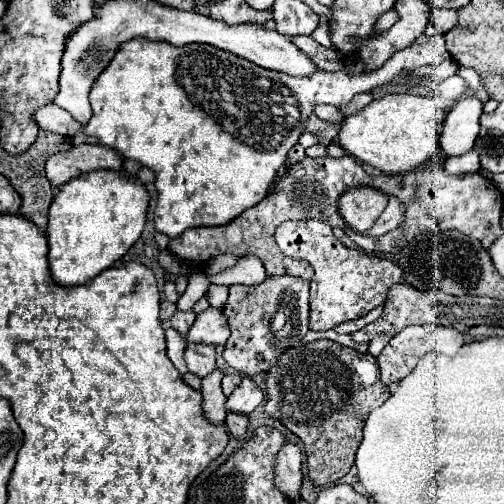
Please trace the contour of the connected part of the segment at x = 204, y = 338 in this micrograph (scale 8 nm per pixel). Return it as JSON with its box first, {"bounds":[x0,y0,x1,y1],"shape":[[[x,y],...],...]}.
{"bounds":[188,308,230,344],"shape":[[[208,308],[196,316],[196,322],[188,330],[188,342],[204,342],[204,344],[224,344],[230,336],[228,320],[220,308]]]}

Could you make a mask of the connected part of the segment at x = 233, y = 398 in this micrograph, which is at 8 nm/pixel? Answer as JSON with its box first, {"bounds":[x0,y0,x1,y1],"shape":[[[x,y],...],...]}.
{"bounds":[226,376,264,414],"shape":[[[246,376],[236,388],[234,392],[226,398],[226,412],[238,412],[238,414],[250,414],[260,402],[264,400],[262,390]]]}

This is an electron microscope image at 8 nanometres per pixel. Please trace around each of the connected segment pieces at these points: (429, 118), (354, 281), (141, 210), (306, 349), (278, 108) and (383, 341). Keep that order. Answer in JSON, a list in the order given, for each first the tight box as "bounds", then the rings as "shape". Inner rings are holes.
[{"bounds":[338,94,450,174],"shape":[[[388,94],[372,100],[364,110],[354,116],[346,116],[338,134],[338,144],[384,174],[404,174],[416,170],[436,156],[440,150],[440,124],[450,108],[450,102],[440,96],[418,94]]]},{"bounds":[276,220,402,330],"shape":[[[298,220],[298,222],[284,222],[276,228],[276,244],[284,254],[296,260],[306,260],[314,268],[314,278],[310,280],[310,328],[312,330],[328,330],[346,320],[356,320],[366,316],[372,308],[384,302],[388,288],[392,284],[402,282],[402,272],[396,264],[386,258],[366,254],[362,250],[346,248],[340,240],[334,238],[332,228],[320,220]]]},{"bounds":[48,170,148,288],"shape":[[[92,170],[66,182],[48,210],[48,264],[52,280],[70,288],[90,282],[114,266],[140,238],[146,222],[148,192],[124,170]]]},{"bounds":[264,340,390,486],"shape":[[[314,340],[310,344],[298,344],[294,348],[286,348],[276,364],[266,374],[266,400],[264,400],[264,414],[270,418],[276,418],[280,424],[284,424],[292,434],[296,434],[306,452],[306,464],[308,464],[308,476],[314,482],[314,486],[328,486],[336,484],[354,464],[356,450],[362,442],[362,428],[366,416],[384,404],[390,396],[388,388],[380,384],[380,374],[376,362],[360,354],[352,348],[340,346],[332,340]]]},{"bounds":[82,34,450,238],"shape":[[[422,34],[418,40],[414,40],[414,44],[410,44],[410,46],[406,46],[404,50],[398,50],[398,52],[394,52],[394,56],[382,66],[382,68],[378,68],[376,72],[370,72],[370,74],[348,74],[348,72],[324,72],[324,70],[320,70],[320,72],[316,72],[316,74],[312,74],[312,76],[308,76],[308,78],[294,78],[294,76],[288,76],[288,74],[282,74],[282,72],[274,72],[274,70],[266,70],[266,68],[260,68],[260,66],[256,66],[256,64],[252,64],[252,62],[248,62],[248,60],[244,60],[244,58],[238,58],[238,56],[234,56],[234,54],[230,54],[230,52],[226,52],[226,50],[218,50],[218,48],[214,48],[214,46],[206,46],[204,50],[198,50],[198,46],[194,46],[194,44],[186,44],[186,46],[172,46],[172,44],[168,44],[168,42],[152,42],[152,40],[148,40],[148,38],[134,38],[134,40],[128,40],[128,42],[124,42],[122,46],[120,46],[120,50],[116,52],[116,56],[110,60],[110,64],[106,66],[106,70],[96,78],[96,82],[92,84],[92,90],[90,90],[90,104],[92,104],[92,110],[94,110],[94,114],[92,114],[92,118],[90,118],[90,122],[82,128],[82,132],[86,134],[86,136],[92,136],[92,138],[98,138],[98,144],[102,144],[102,146],[108,146],[108,148],[114,148],[114,150],[118,150],[124,158],[130,158],[130,160],[136,160],[136,162],[140,162],[142,166],[146,166],[146,168],[150,168],[150,170],[154,170],[155,174],[155,187],[158,192],[158,198],[156,200],[156,210],[154,210],[154,226],[156,226],[156,230],[158,232],[164,232],[166,236],[170,236],[170,238],[176,238],[176,236],[180,236],[186,228],[192,228],[192,226],[222,226],[222,224],[228,224],[230,220],[234,220],[240,212],[244,212],[246,208],[252,208],[254,204],[258,204],[262,198],[264,198],[264,194],[268,192],[268,188],[270,188],[270,184],[274,182],[274,178],[278,176],[278,170],[284,166],[284,162],[286,162],[286,156],[288,156],[288,152],[290,152],[290,148],[298,142],[298,138],[302,136],[302,132],[304,132],[304,128],[306,128],[306,124],[308,124],[308,118],[310,118],[310,114],[314,114],[314,108],[318,106],[318,104],[332,104],[332,106],[336,106],[336,108],[340,108],[340,106],[346,106],[346,104],[350,104],[350,100],[356,96],[356,94],[362,94],[362,92],[370,92],[372,88],[376,88],[376,86],[384,86],[384,84],[392,84],[400,74],[408,74],[408,72],[412,72],[412,70],[416,70],[416,68],[422,68],[422,66],[428,66],[428,64],[442,64],[444,60],[448,60],[450,58],[450,52],[448,52],[448,48],[446,48],[446,42],[444,42],[444,36],[442,34],[436,34],[436,36],[428,36],[428,34]],[[208,100],[234,100],[234,108],[236,108],[236,114],[234,114],[234,132],[240,132],[240,136],[234,136],[234,134],[230,134],[230,132],[226,132],[224,130],[224,126],[222,126],[222,122],[218,122],[212,114],[210,114],[210,110],[208,110],[208,106],[204,106]]]},{"bounds":[368,334,392,356],"shape":[[[380,334],[380,336],[376,336],[372,342],[368,342],[368,354],[378,356],[378,354],[382,352],[382,348],[384,348],[390,340],[392,340],[392,338],[390,338],[388,334]]]}]

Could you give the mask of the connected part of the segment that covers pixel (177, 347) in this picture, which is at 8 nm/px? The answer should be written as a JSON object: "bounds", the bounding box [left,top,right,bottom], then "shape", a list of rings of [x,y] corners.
{"bounds":[164,322,188,376],"shape":[[[168,322],[164,324],[164,332],[166,332],[166,344],[168,344],[168,358],[172,360],[172,364],[180,370],[180,374],[184,376],[188,372],[186,360],[184,360],[184,348],[186,348],[186,340],[172,328],[168,326]]]}

